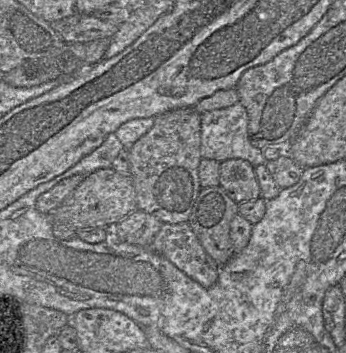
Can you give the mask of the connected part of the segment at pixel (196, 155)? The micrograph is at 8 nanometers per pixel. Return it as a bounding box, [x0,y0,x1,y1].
[129,107,202,223]

